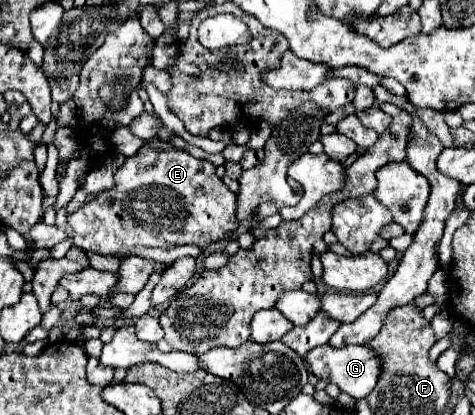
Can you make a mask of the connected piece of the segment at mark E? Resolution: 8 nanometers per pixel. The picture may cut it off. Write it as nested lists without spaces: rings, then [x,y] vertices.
[[[141,147],[135,157],[127,157],[127,161],[115,171],[113,179],[115,185],[111,189],[97,193],[93,201],[83,203],[75,213],[67,215],[67,225],[73,229],[73,245],[83,251],[127,257],[129,251],[139,245],[171,249],[189,243],[205,249],[237,229],[237,223],[233,223],[235,193],[231,193],[215,175],[215,165],[211,161],[195,159],[187,151],[157,151]]]

